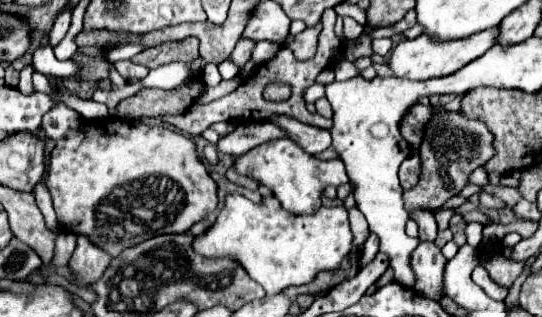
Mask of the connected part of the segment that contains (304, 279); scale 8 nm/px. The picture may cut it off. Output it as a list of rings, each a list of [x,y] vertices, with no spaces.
[[[228,194],[222,212],[216,216],[214,224],[198,234],[192,242],[196,254],[204,258],[226,258],[238,260],[242,268],[246,268],[248,276],[264,288],[266,294],[278,294],[288,286],[302,286],[310,284],[318,272],[322,270],[336,270],[342,264],[344,256],[350,254],[352,248],[352,232],[348,228],[348,212],[344,206],[324,208],[320,206],[318,212],[312,214],[292,214],[286,212],[274,196],[264,196],[260,202],[252,202],[242,194]]]

